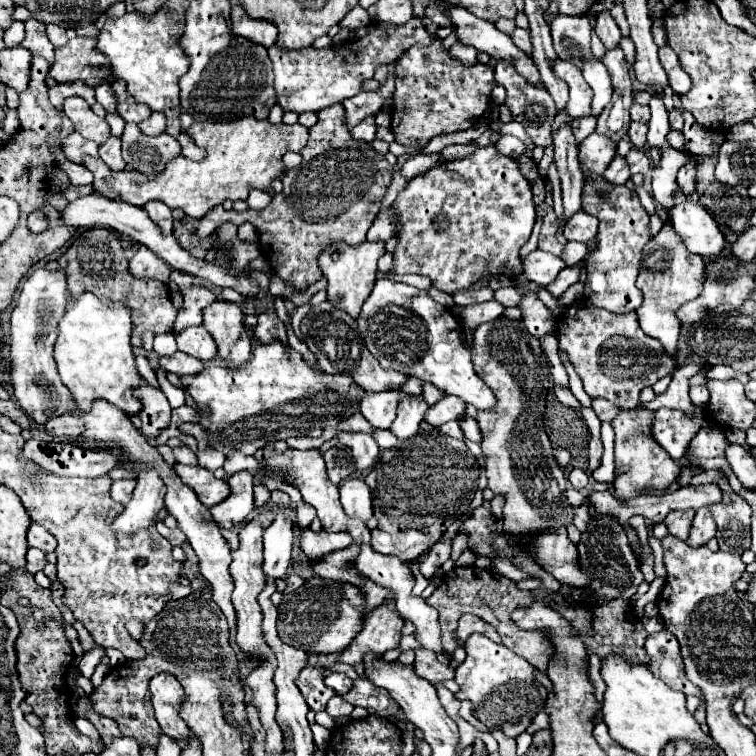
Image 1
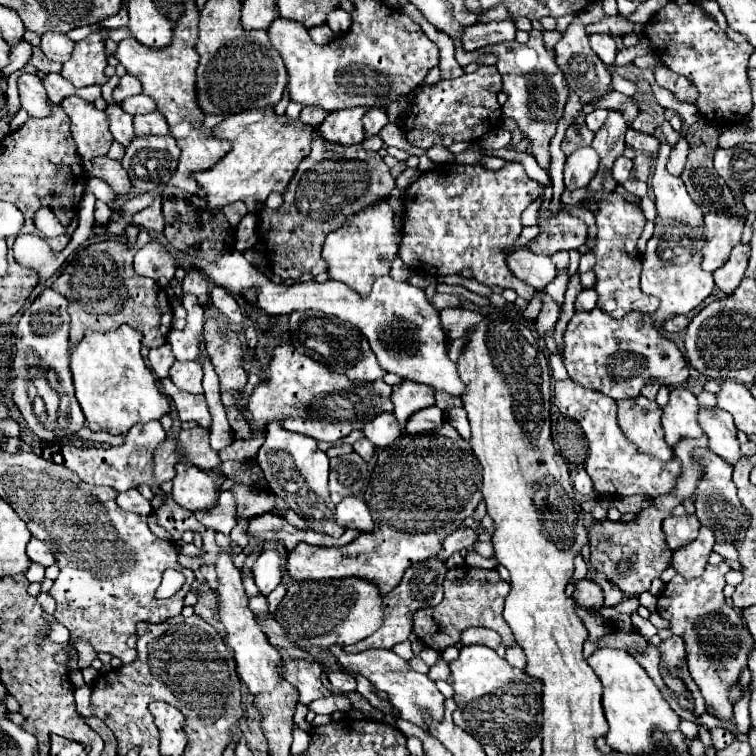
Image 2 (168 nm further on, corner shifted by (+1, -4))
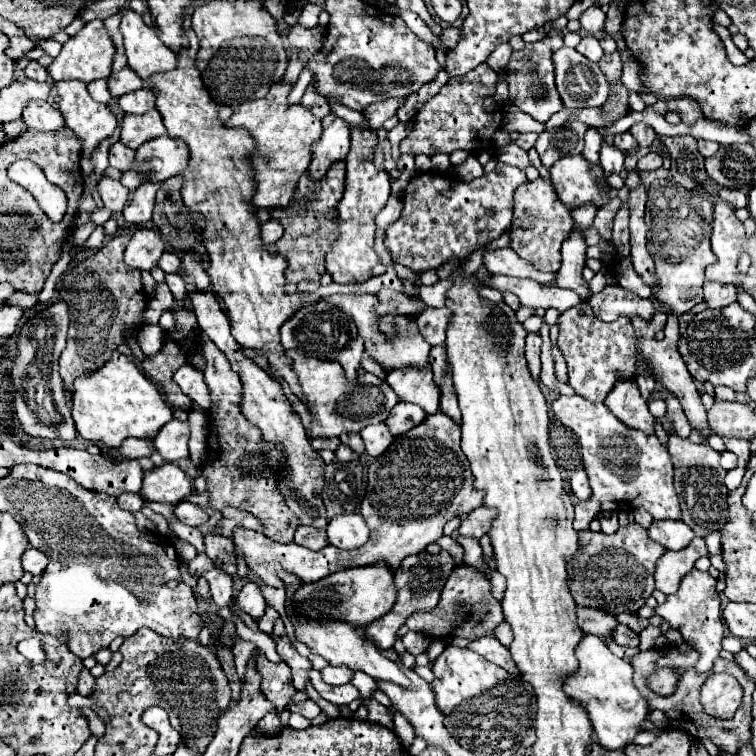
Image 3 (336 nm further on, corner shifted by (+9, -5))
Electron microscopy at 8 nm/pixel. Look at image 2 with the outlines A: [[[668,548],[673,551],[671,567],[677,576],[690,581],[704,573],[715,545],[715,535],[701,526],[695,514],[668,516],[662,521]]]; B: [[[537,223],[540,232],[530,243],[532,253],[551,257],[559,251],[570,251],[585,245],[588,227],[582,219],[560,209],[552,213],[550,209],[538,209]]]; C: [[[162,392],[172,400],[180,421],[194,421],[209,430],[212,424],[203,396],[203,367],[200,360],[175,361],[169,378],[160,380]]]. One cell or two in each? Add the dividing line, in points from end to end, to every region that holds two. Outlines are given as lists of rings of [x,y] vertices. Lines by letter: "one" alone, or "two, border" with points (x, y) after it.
A: two, border (700, 525), (695, 538), (673, 552)
B: one
C: two, border (169, 377), (183, 390), (202, 396)

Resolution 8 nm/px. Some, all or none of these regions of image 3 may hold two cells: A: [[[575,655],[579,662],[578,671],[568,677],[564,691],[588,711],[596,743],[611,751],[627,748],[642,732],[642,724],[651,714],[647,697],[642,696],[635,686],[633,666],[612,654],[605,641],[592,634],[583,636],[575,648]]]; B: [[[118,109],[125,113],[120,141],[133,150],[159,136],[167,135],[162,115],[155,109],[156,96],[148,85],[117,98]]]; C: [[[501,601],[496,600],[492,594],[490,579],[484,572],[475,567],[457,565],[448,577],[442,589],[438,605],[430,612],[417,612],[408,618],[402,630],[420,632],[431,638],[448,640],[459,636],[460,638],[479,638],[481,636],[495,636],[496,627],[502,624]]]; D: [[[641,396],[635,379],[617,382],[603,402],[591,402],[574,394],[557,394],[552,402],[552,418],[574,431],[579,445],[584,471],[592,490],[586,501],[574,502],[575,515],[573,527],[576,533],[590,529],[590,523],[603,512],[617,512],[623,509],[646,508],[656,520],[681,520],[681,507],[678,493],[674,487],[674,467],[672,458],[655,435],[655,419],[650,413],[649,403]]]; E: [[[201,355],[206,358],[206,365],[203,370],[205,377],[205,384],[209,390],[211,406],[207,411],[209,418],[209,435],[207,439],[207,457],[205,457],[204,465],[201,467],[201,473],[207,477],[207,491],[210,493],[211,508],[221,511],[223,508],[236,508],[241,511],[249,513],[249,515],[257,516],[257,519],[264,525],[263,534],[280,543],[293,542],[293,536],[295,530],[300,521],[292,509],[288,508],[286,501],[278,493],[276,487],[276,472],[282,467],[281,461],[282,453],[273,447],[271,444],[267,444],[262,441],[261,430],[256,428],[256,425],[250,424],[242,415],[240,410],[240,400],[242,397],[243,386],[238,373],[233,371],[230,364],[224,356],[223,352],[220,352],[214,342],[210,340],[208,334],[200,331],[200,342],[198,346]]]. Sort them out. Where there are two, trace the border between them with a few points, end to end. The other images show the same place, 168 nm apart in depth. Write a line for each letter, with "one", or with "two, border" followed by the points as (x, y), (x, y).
A: one
B: two, border (154, 109), (152, 108), (138, 114), (125, 114)
C: one
D: two, border (603, 402), (605, 407), (615, 417), (629, 427), (639, 429), (648, 435), (654, 435)
E: one

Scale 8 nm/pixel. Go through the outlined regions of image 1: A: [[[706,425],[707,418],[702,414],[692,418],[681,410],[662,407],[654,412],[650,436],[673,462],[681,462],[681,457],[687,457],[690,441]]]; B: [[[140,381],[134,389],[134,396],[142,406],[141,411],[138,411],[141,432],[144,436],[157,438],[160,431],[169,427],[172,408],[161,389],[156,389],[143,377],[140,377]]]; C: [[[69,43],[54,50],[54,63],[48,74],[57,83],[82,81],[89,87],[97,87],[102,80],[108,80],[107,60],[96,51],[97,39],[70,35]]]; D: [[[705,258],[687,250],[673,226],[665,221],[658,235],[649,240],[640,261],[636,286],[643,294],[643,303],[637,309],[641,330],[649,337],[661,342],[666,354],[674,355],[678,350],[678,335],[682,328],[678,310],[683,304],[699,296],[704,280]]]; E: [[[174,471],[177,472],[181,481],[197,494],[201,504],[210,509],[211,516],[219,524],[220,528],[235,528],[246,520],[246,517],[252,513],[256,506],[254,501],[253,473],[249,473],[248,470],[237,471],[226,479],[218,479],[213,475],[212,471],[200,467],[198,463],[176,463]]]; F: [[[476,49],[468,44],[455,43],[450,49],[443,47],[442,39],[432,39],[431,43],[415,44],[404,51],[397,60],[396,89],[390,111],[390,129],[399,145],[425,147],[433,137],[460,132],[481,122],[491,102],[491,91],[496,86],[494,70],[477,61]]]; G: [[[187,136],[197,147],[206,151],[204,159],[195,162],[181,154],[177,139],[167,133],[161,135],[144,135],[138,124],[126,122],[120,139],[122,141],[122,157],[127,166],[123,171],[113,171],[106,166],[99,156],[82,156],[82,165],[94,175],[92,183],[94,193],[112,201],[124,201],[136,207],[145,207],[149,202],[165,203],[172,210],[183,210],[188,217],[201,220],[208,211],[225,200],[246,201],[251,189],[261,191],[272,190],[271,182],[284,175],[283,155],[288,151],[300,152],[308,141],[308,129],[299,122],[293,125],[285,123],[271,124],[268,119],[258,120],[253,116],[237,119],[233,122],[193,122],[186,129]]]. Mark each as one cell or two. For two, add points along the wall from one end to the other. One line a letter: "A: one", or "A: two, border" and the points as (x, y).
A: one
B: one
C: one
D: one
E: two, border (227, 478), (229, 494), (210, 509)
F: two, border (450, 49), (449, 51), (464, 64), (472, 65), (478, 63)
G: two, border (179, 155), (175, 155), (156, 173), (142, 173), (135, 168), (127, 167)

